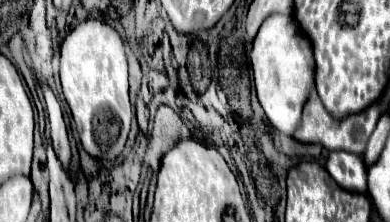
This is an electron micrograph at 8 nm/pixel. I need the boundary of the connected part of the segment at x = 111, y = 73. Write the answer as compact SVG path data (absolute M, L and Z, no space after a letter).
M97 19L79 23L61 45L61 85L83 149L95 159L117 159L125 149L135 117L129 101L127 57L119 33Z

